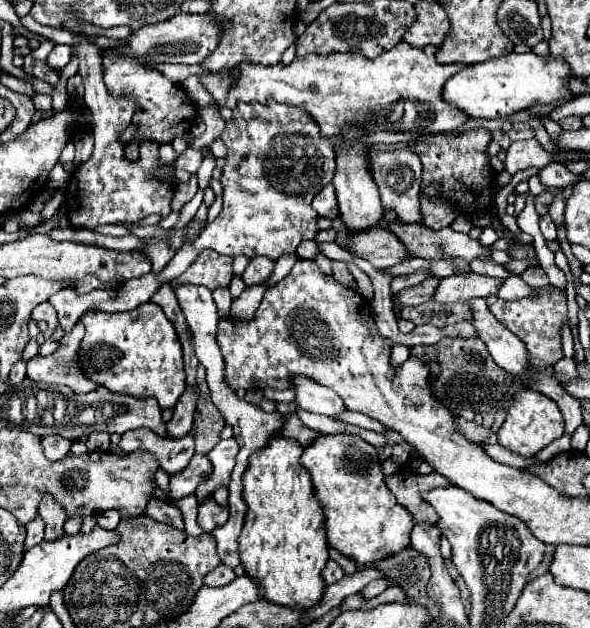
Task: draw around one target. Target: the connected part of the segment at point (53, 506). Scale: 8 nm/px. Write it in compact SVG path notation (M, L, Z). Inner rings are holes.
M46 496L46 500L40 504L38 516L46 522L44 540L58 540L64 536L62 524L66 522L66 512L62 512L62 506L56 500L50 500L50 496Z

